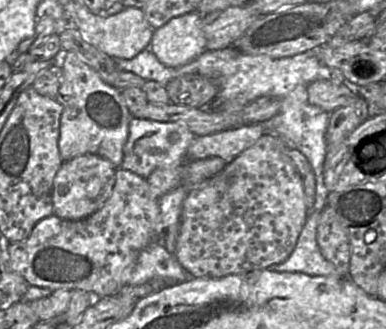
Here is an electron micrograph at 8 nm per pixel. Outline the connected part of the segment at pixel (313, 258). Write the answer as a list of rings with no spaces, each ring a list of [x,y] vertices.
[[[312,209],[298,237],[291,255],[269,269],[276,272],[301,272],[310,276],[347,277],[347,272],[336,267],[322,255],[317,243],[317,227],[322,210]]]

